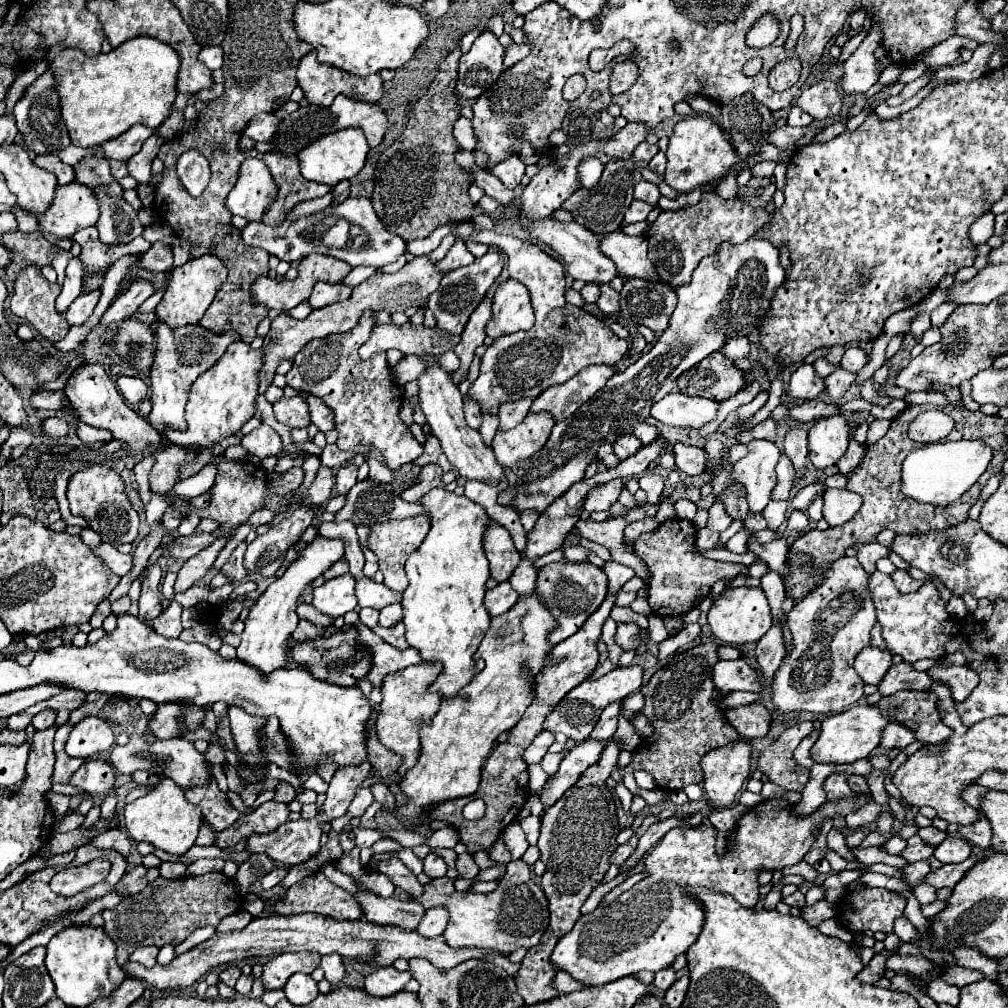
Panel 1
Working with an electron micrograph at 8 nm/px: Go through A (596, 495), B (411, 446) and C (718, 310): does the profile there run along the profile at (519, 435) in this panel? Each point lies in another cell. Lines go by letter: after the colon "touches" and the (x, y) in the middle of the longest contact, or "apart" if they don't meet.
A: apart
B: apart
C: touches (538, 450)

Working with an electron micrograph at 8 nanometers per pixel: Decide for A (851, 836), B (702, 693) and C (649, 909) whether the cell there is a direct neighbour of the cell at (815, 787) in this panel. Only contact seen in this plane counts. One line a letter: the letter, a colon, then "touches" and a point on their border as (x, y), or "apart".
A: apart
B: apart
C: touches (807, 815)

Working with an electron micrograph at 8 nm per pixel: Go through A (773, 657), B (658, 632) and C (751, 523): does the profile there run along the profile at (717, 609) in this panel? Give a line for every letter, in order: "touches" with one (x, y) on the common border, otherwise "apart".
A: touches (765, 633)
B: apart
C: apart

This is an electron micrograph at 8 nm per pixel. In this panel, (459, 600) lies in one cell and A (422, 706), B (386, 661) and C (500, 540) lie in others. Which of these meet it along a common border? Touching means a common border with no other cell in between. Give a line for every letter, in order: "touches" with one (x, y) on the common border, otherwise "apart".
A: touches (437, 677)
B: touches (418, 651)
C: touches (484, 550)

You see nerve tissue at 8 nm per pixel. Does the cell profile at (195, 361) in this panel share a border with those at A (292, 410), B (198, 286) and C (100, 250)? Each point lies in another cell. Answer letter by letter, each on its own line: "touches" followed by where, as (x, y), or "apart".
A: apart
B: touches (177, 327)
C: apart

